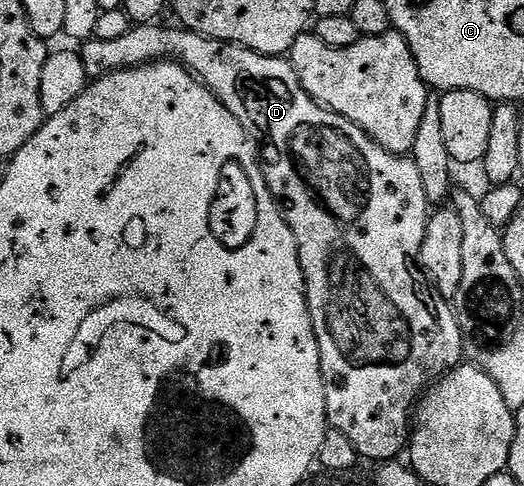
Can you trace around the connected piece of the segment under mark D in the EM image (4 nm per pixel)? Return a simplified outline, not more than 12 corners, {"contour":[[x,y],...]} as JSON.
{"contour":[[135,24],[88,79],[187,67],[262,143],[330,429],[374,464],[464,361],[417,164],[286,57]]}

